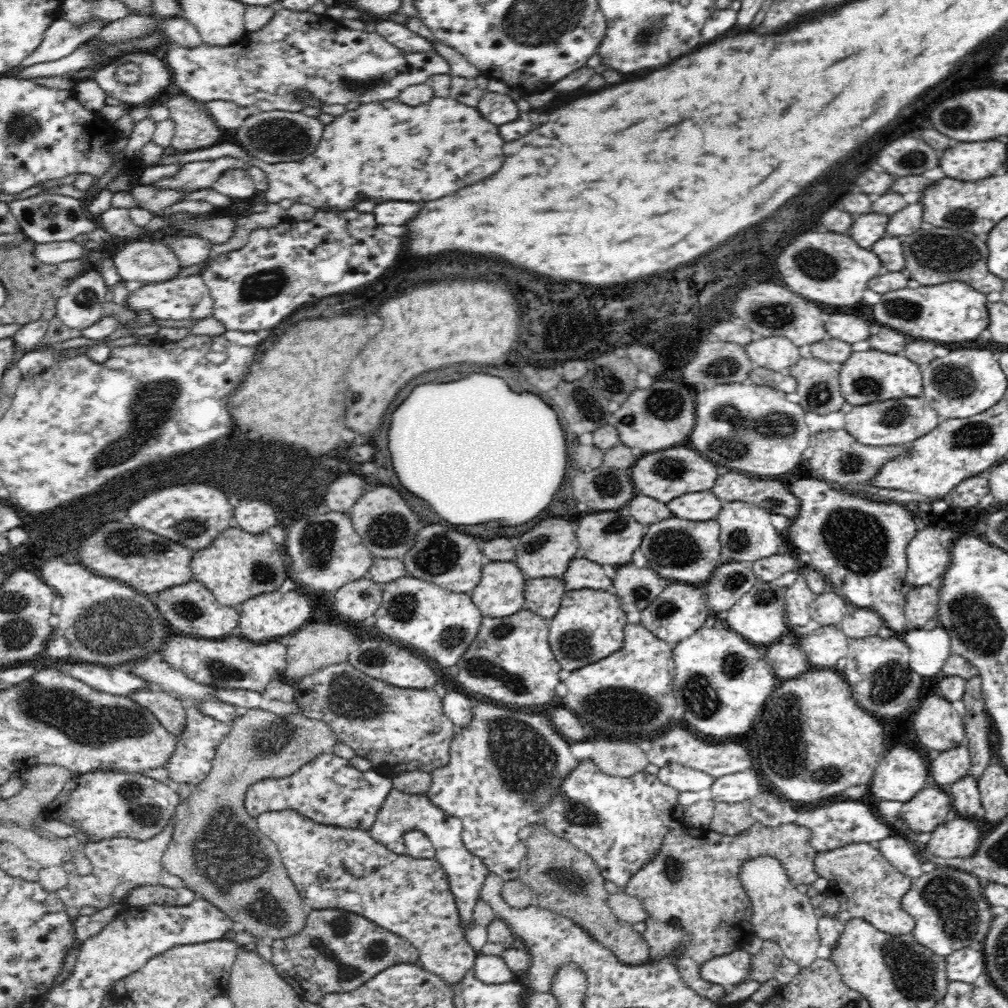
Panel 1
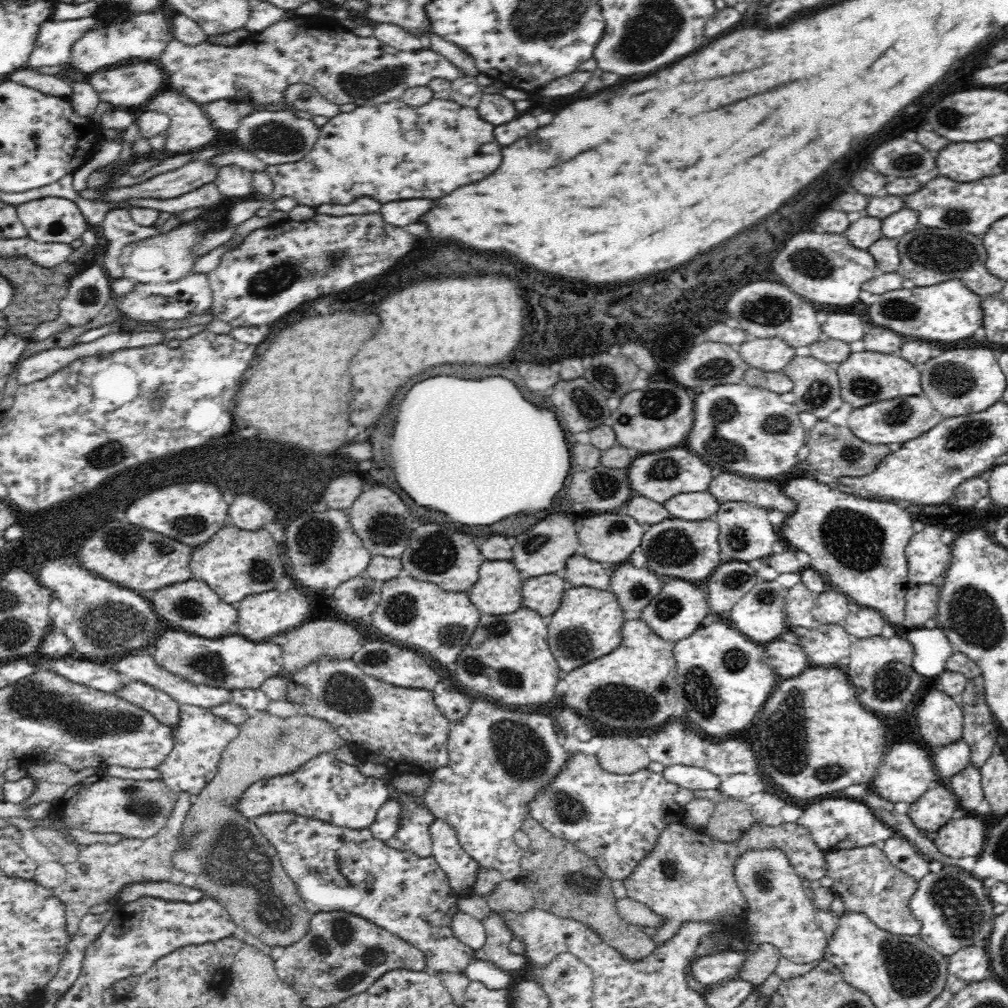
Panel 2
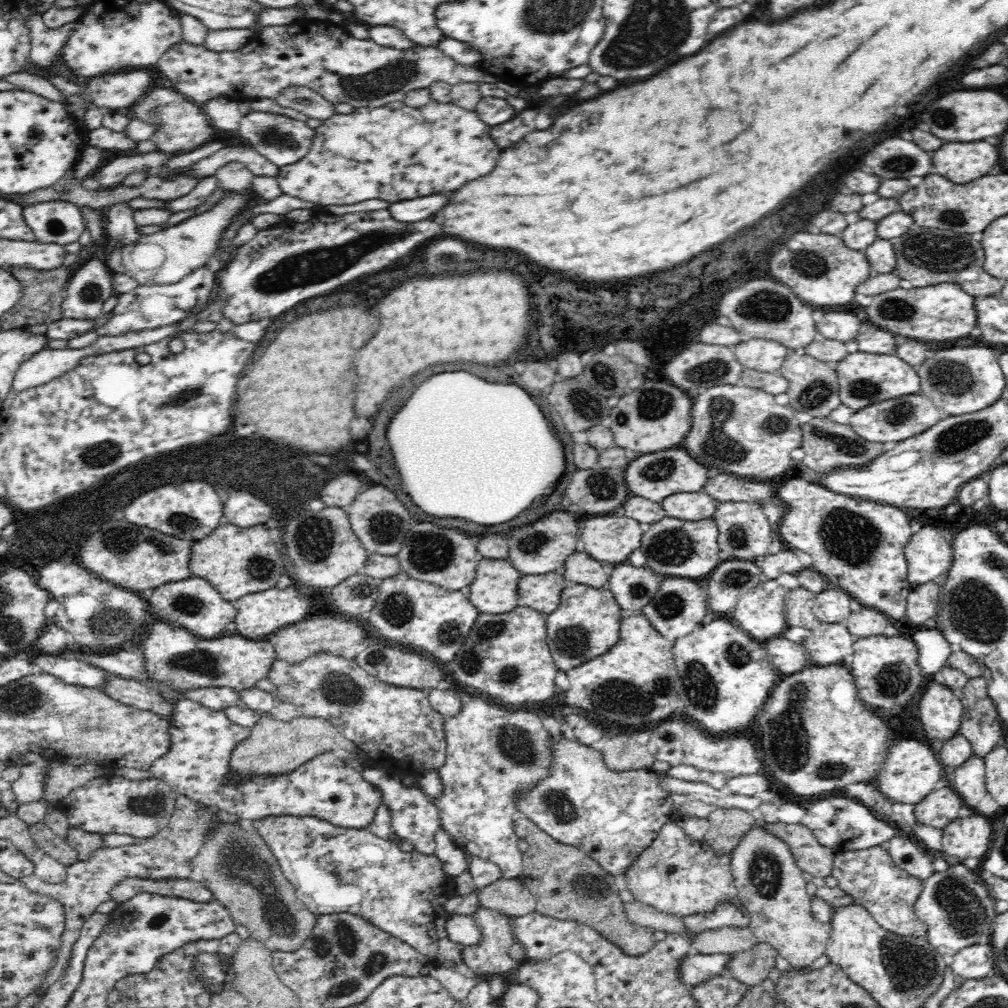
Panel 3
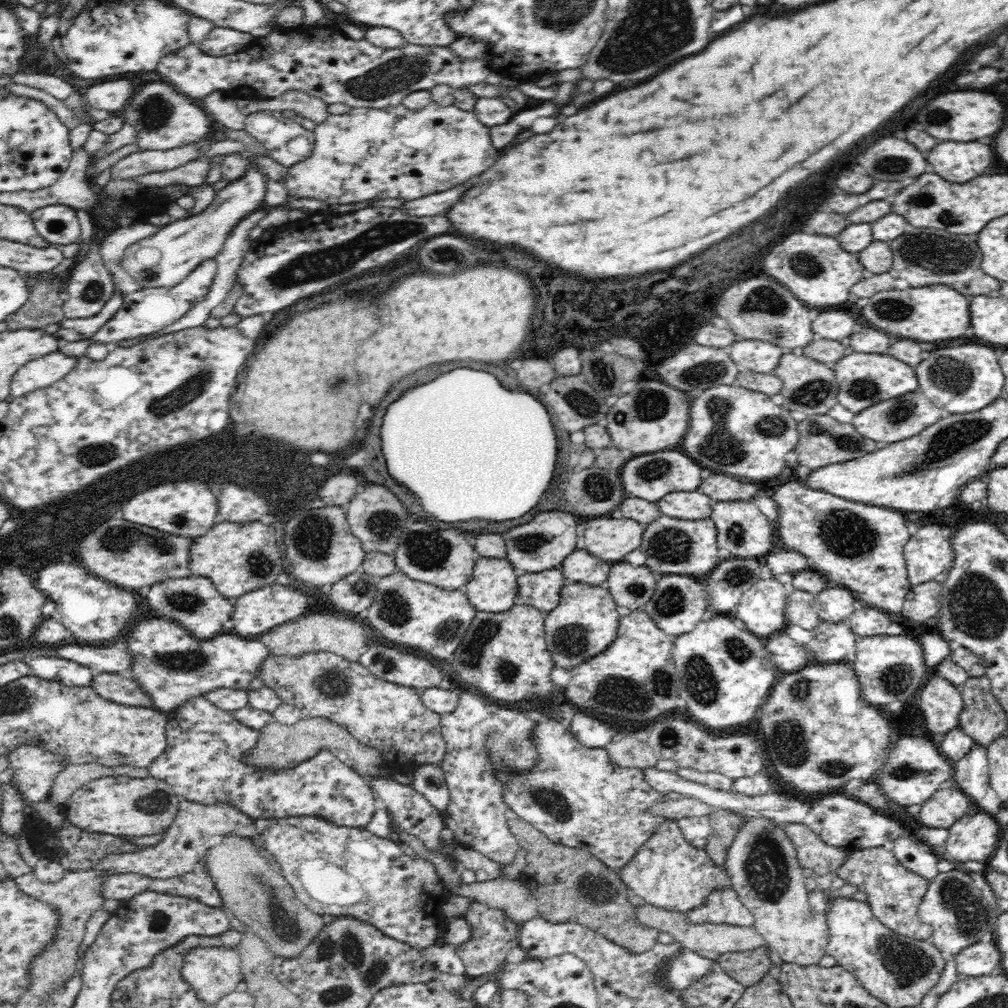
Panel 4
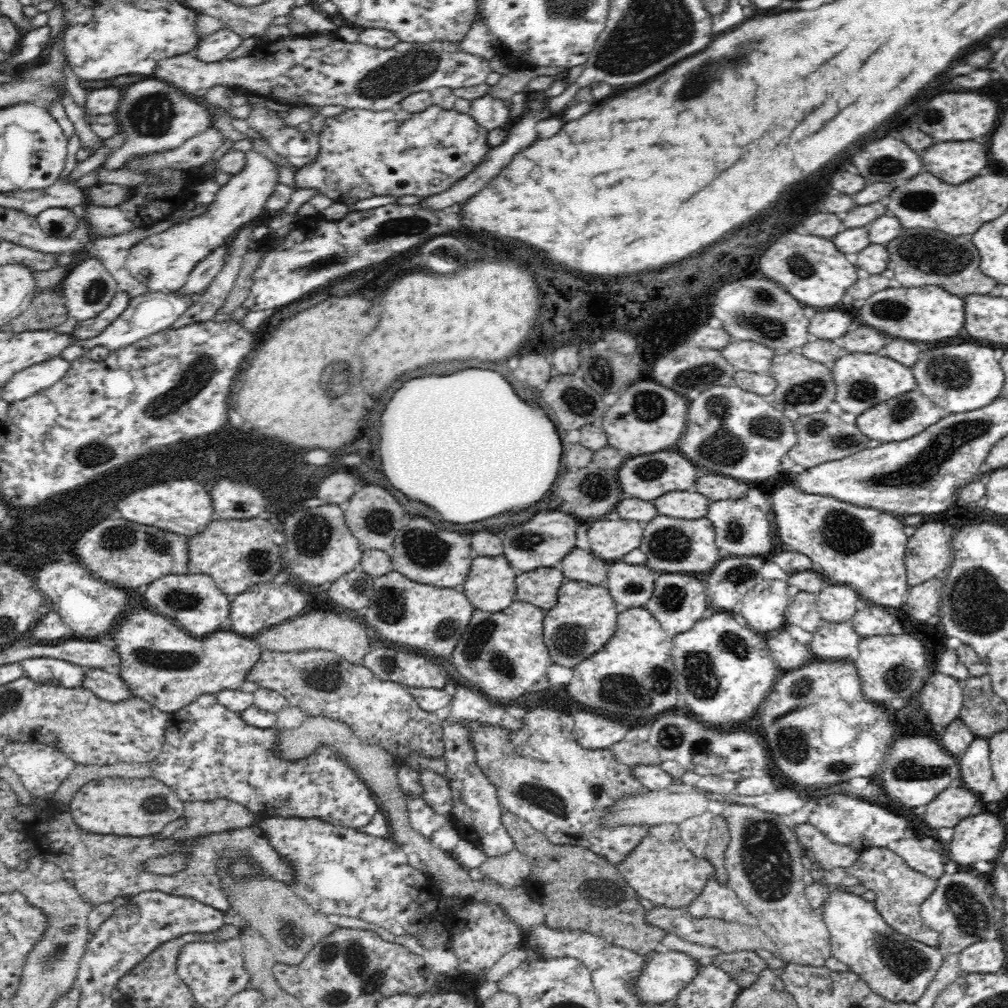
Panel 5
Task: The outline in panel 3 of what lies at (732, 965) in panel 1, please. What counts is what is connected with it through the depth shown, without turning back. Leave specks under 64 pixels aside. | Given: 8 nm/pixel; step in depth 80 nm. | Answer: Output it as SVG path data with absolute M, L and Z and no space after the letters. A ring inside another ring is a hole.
M698 952L686 954L680 960L679 978L686 986L701 984L721 973L728 973L728 960L730 960L730 955L705 955Z

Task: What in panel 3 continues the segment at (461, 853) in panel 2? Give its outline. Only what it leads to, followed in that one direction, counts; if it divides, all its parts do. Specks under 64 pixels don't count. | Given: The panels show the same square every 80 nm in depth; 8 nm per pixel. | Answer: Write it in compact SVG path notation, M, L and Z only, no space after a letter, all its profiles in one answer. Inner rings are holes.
M442 828L437 830L434 845L436 847L434 855L439 858L443 871L449 878L453 879L468 870L465 851L457 846L447 831Z

